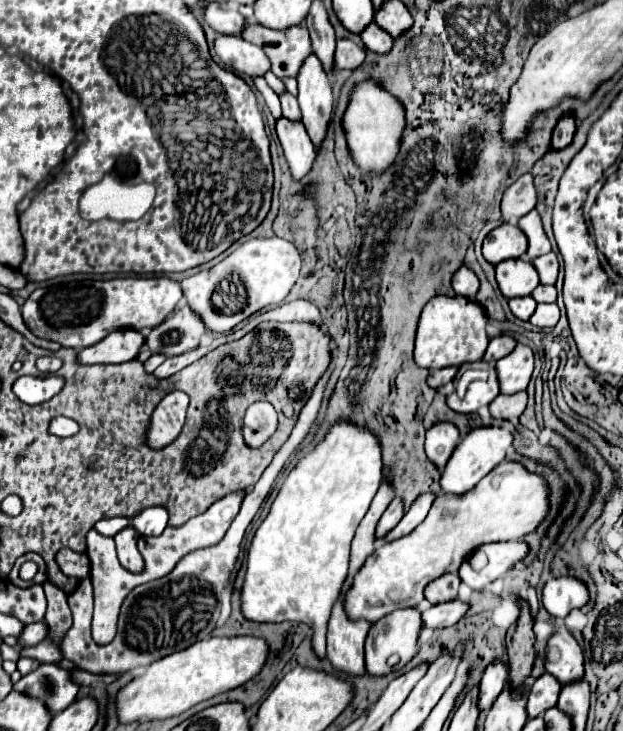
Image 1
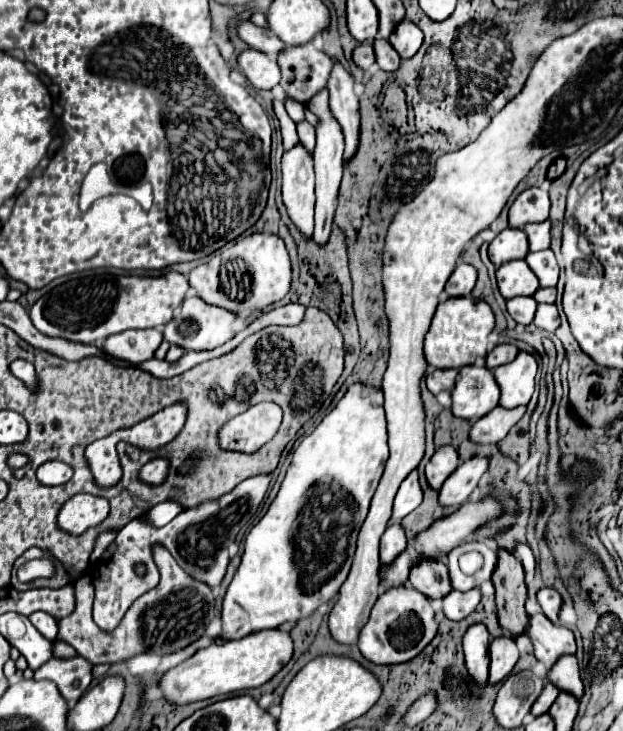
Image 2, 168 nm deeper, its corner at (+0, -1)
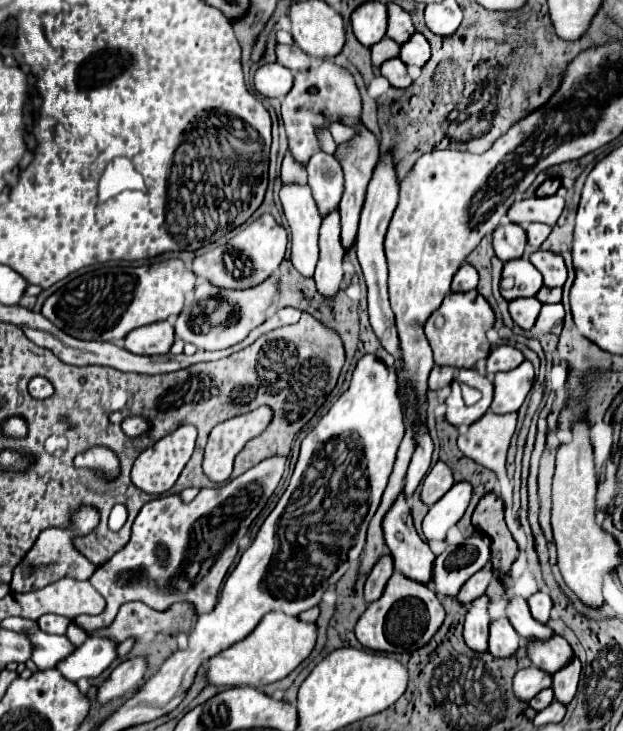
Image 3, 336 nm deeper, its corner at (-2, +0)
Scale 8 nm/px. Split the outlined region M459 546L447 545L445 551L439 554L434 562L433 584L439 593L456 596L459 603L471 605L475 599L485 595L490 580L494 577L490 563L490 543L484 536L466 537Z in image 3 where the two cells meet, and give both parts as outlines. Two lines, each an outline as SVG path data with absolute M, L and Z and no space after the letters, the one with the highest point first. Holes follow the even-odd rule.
M484 536L466 537L459 546L447 545L434 562L433 584L439 593L456 596L463 584L490 563L490 543Z
M491 563L486 564L486 567L480 569L479 572L471 576L467 583L457 593L459 603L466 606L471 605L475 599L485 595L490 580L494 577L494 571Z

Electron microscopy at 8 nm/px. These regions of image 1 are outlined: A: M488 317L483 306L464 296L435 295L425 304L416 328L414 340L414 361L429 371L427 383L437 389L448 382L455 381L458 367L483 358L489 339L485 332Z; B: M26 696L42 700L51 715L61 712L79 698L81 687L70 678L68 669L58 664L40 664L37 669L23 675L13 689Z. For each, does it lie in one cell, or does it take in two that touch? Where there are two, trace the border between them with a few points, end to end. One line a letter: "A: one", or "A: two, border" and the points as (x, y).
A: two, border (457, 367), (448, 365), (429, 372)
B: one

